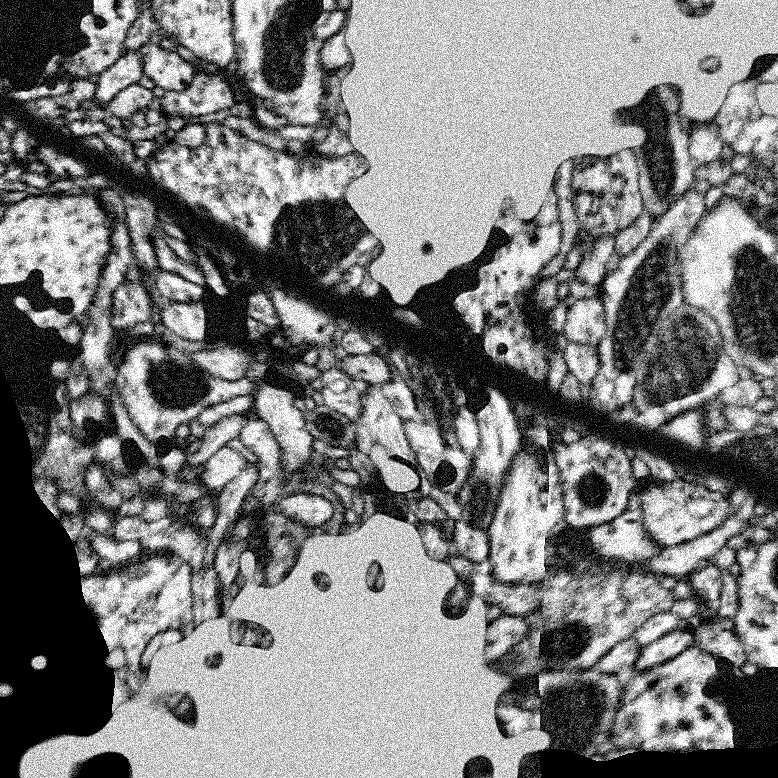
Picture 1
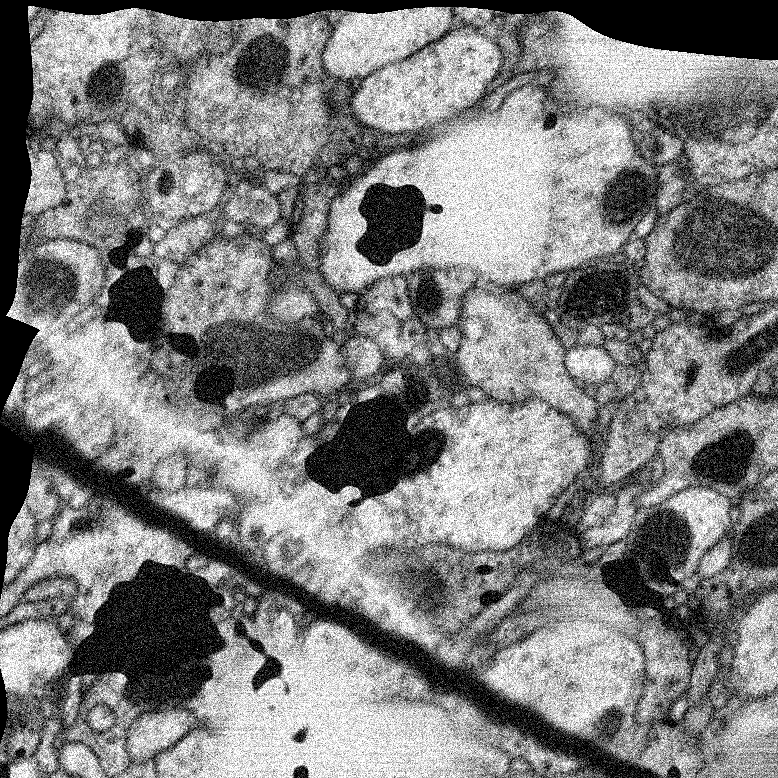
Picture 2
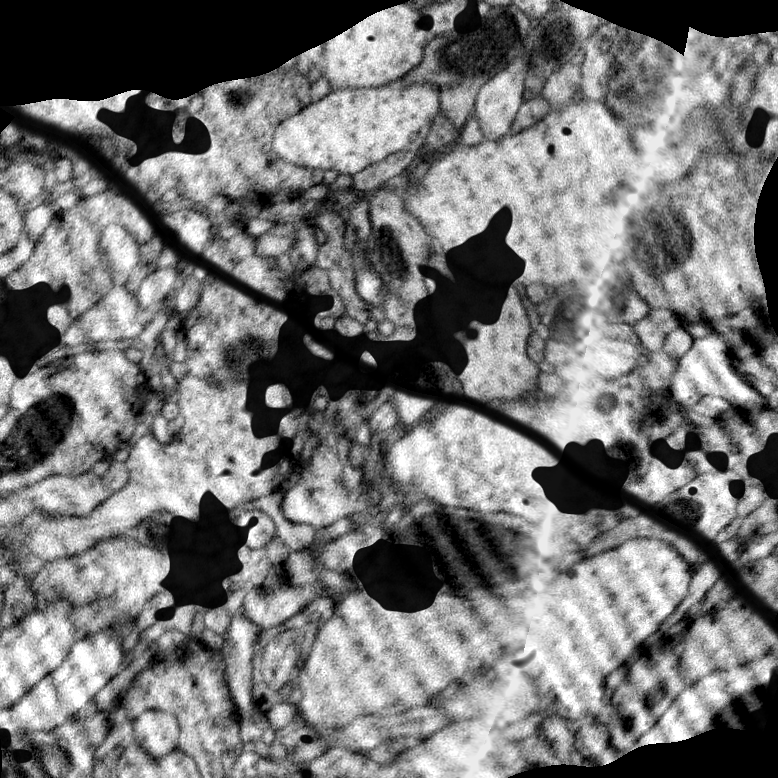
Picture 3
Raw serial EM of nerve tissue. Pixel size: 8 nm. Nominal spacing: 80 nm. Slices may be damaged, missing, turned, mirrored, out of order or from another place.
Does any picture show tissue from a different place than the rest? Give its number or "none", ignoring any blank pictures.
1

